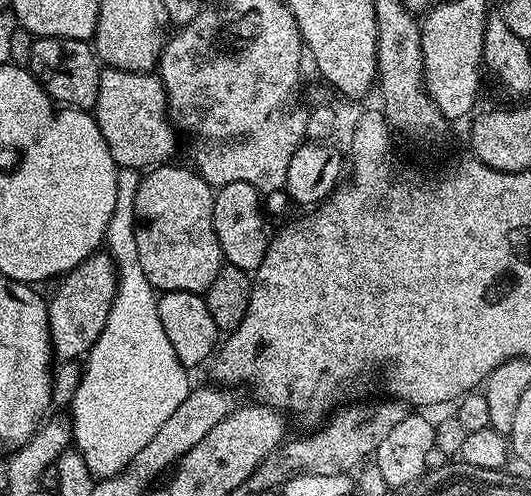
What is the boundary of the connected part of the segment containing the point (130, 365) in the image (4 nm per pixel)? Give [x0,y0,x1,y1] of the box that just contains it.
[71,167,193,479]

